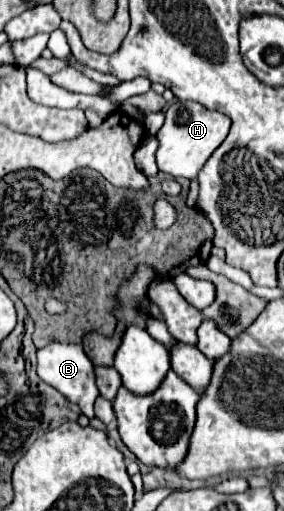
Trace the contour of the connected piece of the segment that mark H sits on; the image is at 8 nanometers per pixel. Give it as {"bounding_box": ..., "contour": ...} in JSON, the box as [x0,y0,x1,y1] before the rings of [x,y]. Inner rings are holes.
{"bounding_box":[157,102,231,178],"contour":[[[173,102],[165,112],[165,124],[157,132],[159,150],[157,150],[157,166],[161,172],[167,172],[175,178],[197,178],[199,170],[211,158],[211,154],[221,146],[227,138],[231,120],[221,112],[207,110],[199,102]]]}

